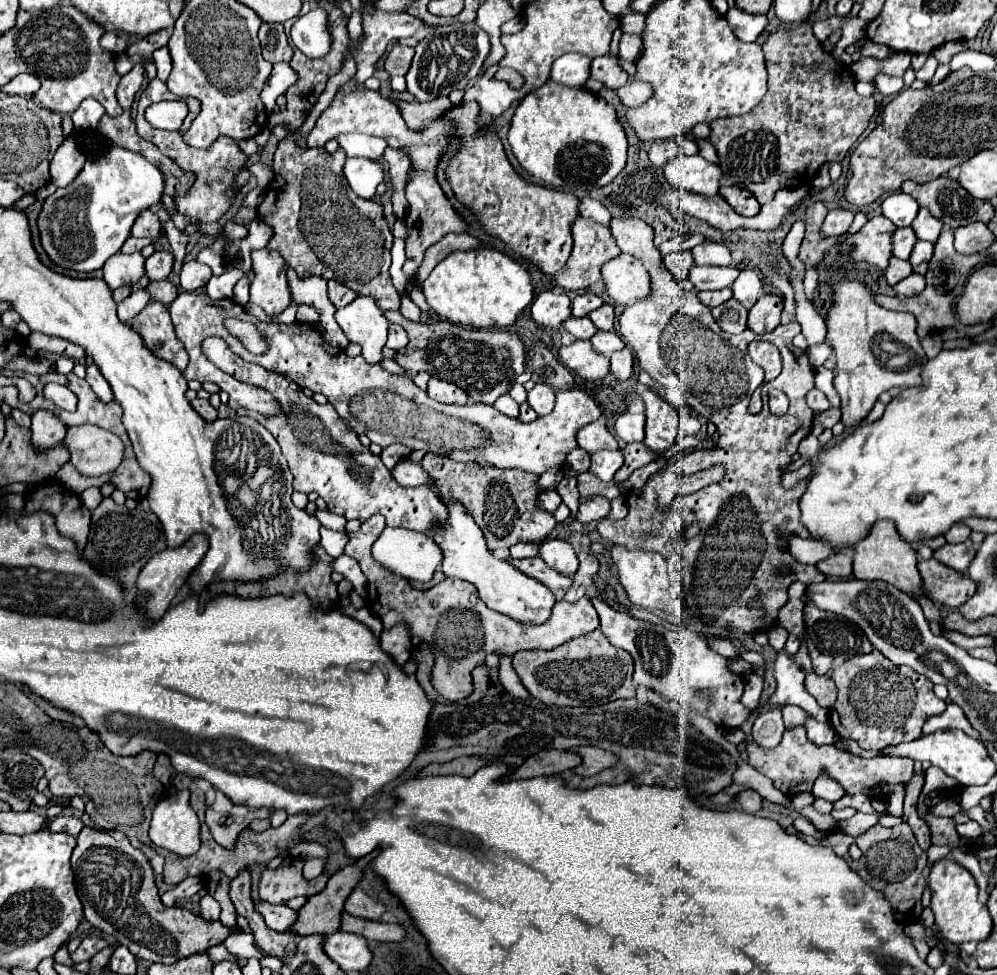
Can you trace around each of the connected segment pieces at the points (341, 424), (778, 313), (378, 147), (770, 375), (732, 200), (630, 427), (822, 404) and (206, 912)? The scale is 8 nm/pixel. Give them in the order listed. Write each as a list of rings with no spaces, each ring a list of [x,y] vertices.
[[[208,337],[202,343],[204,355],[218,365],[222,371],[238,377],[244,383],[256,385],[272,393],[280,405],[280,413],[276,417],[266,417],[264,413],[238,409],[238,415],[248,415],[260,421],[280,443],[284,457],[288,459],[288,467],[294,475],[294,489],[302,493],[316,491],[328,505],[328,511],[338,513],[346,519],[368,521],[372,515],[380,513],[386,517],[388,527],[404,527],[412,531],[428,533],[432,525],[443,525],[448,514],[442,501],[428,487],[402,487],[394,481],[392,473],[386,469],[382,459],[368,451],[358,439],[358,433],[350,429],[350,423],[344,421],[334,405],[318,405],[312,397],[306,397],[300,385],[290,381],[284,375],[270,373],[260,365],[246,363],[236,357],[228,345],[218,337]]]
[[[762,295],[756,305],[748,311],[748,329],[754,331],[756,335],[764,335],[776,329],[776,325],[780,323],[782,317],[782,309],[784,309],[784,299],[780,295]]]
[[[360,133],[338,135],[336,141],[348,153],[348,157],[370,157],[370,159],[374,157],[374,159],[380,159],[384,149],[388,147],[386,139],[370,137],[370,135],[360,135]]]
[[[752,341],[750,347],[748,347],[748,355],[752,357],[752,361],[756,365],[760,365],[764,369],[764,373],[766,373],[764,383],[778,377],[782,361],[780,361],[780,353],[778,353],[778,349],[774,345],[770,345],[766,341]]]
[[[720,187],[720,195],[730,203],[730,207],[734,211],[738,211],[744,217],[754,217],[760,211],[760,203],[756,201],[756,197],[746,191],[746,189],[738,189],[738,187]]]
[[[622,413],[618,419],[616,419],[616,425],[614,425],[618,437],[622,441],[626,439],[636,439],[636,441],[642,441],[644,439],[644,415],[632,415],[632,413]]]
[[[818,389],[808,391],[806,401],[808,401],[808,407],[810,407],[814,413],[822,413],[822,411],[826,411],[826,409],[828,409],[828,399],[826,399],[826,397],[824,397],[824,393],[822,393],[822,391],[818,391]]]
[[[206,894],[200,899],[200,917],[204,920],[219,920],[220,913],[220,905],[211,895]]]

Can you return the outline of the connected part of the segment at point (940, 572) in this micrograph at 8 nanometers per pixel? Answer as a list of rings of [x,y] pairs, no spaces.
[[[936,559],[920,561],[918,571],[922,575],[922,589],[934,603],[958,609],[976,593],[976,583],[966,573],[946,567]]]

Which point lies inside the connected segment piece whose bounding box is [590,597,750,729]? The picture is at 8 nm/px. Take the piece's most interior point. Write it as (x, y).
(676, 662)

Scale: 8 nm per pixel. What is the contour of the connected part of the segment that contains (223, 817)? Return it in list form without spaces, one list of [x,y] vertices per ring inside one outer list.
[[[265,807],[260,809],[249,809],[246,817],[238,817],[234,813],[216,813],[214,809],[206,809],[206,825],[210,827],[210,833],[218,845],[224,849],[234,849],[236,839],[244,825],[248,825],[252,820],[258,817],[269,818],[271,810]]]

